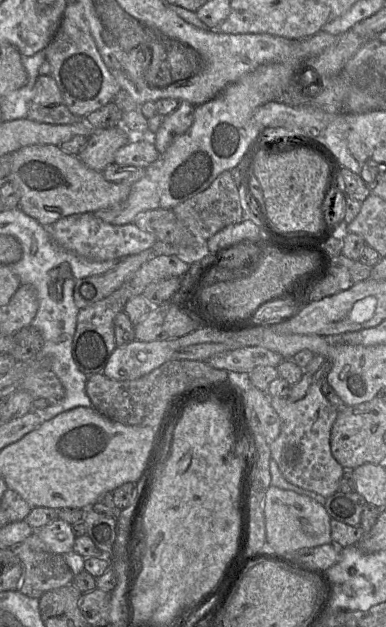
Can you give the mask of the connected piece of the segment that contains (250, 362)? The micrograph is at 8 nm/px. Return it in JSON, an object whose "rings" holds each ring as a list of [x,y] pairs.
{"rings":[[[251,346],[217,354],[206,363],[215,369],[237,375],[248,375],[258,366],[278,367],[284,360],[279,353],[261,346]]]}

